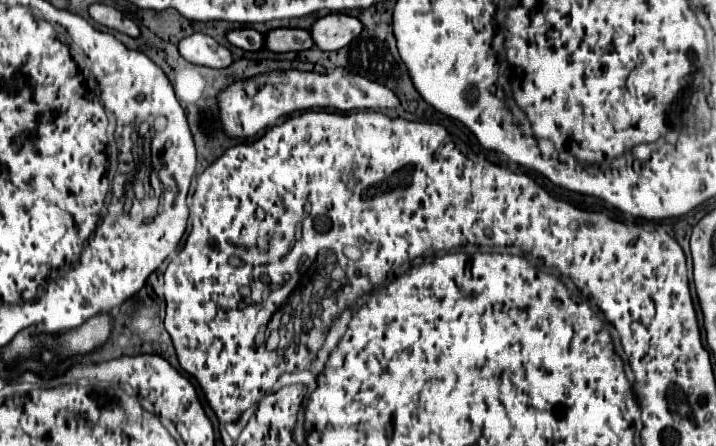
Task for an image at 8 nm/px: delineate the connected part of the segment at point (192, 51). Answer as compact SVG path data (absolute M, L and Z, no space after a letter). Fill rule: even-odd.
M192 34L178 42L178 52L192 64L210 66L210 68L226 68L232 62L230 50L220 46L206 34Z

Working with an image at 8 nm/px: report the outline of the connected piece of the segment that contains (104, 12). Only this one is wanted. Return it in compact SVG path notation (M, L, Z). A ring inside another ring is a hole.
M92 4L92 6L88 8L88 12L90 12L90 18L92 18L94 22L102 24L102 26L108 26L108 28L118 30L118 32L122 32L122 34L128 34L128 36L132 36L132 38L136 38L136 36L140 34L138 26L136 26L130 18L126 18L122 12L118 12L116 8L112 8L112 6Z

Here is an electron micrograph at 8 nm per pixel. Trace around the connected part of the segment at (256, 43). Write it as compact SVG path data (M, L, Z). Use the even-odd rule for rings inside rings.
M236 28L226 32L226 40L242 50L260 50L264 44L264 36L252 28Z

